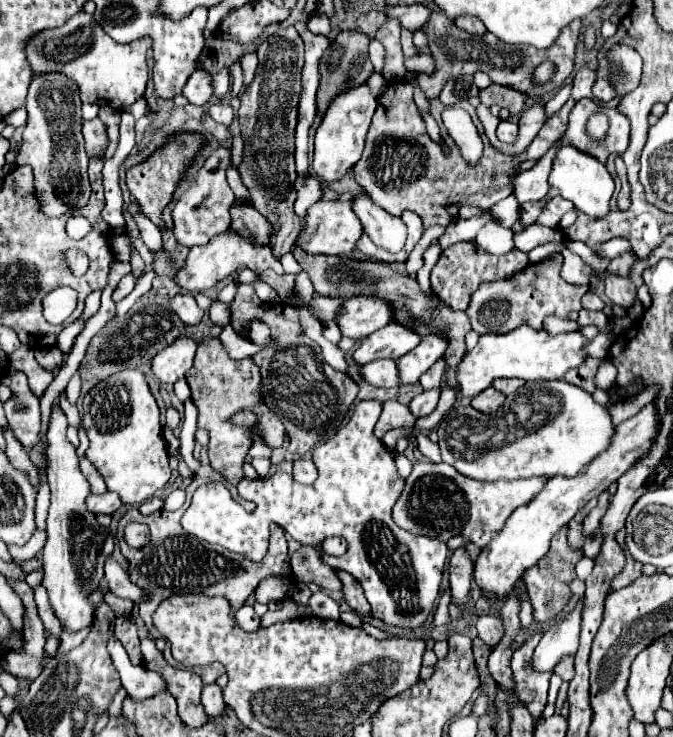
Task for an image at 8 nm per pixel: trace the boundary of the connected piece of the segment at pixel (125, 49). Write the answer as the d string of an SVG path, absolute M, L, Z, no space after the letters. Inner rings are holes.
M79 11L65 25L35 33L25 45L25 55L33 77L43 73L63 73L77 83L83 103L111 105L115 111L121 111L123 107L131 107L145 93L149 79L145 57L149 47L151 37L141 37L125 45L113 41L103 27L95 23L93 15ZM95 55L97 61L91 61Z

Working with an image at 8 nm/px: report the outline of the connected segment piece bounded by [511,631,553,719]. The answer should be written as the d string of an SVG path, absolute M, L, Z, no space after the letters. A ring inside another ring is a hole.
M543 631L531 635L523 647L513 651L513 659L511 659L511 669L513 669L513 679L515 679L515 695L519 697L519 701L523 701L527 705L527 709L531 709L531 715L535 719L539 719L545 709L549 679L553 675L553 673L539 673L537 669L531 667L533 651L541 637L543 637Z

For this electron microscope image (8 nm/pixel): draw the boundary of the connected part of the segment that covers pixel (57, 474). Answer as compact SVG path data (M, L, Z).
M59 407L51 413L49 423L49 469L47 479L51 487L51 507L47 517L47 543L43 547L43 585L49 591L49 601L69 631L83 629L93 623L91 605L87 605L87 593L99 587L103 579L103 565L107 555L113 551L115 537L109 533L107 527L101 527L93 513L85 509L85 499L89 495L89 485L79 469L79 459L75 447L69 443L67 435L67 419Z

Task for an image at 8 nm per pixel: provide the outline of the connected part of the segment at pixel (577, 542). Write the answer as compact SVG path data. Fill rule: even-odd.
M591 499L591 501L589 501L587 505L583 505L583 507L577 511L577 515L569 521L569 533L567 533L567 539L569 539L569 545L571 545L573 549L581 549L581 545L583 545L581 523L583 523L585 515L587 515L595 505L597 505L597 499Z

